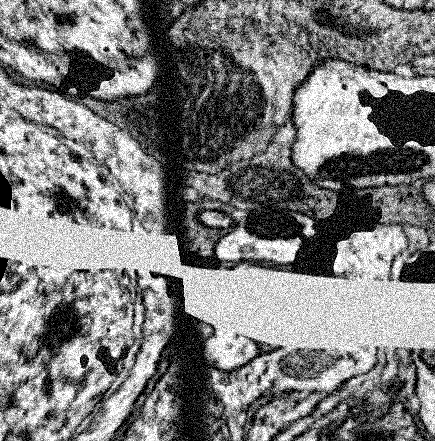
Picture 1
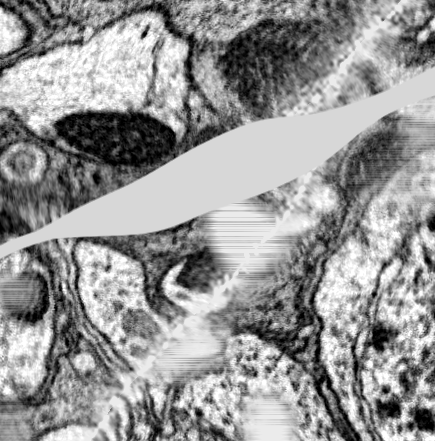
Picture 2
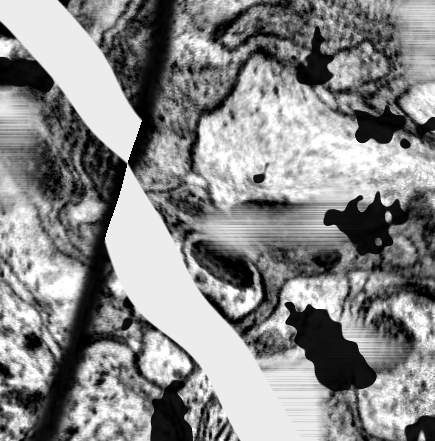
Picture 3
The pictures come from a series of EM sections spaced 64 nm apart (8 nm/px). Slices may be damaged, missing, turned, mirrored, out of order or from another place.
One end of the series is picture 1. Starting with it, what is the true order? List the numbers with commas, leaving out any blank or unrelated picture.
1, 2, 3

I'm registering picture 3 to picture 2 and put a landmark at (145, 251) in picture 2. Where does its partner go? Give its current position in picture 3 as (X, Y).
(290, 269)

